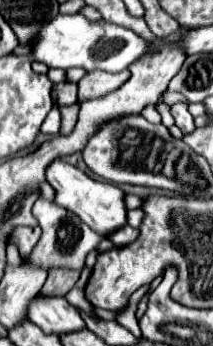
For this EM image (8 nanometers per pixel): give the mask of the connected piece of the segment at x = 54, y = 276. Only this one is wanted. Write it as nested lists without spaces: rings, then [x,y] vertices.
[[[50,269],[48,279],[42,287],[42,295],[66,295],[78,281],[80,271],[72,269]]]

